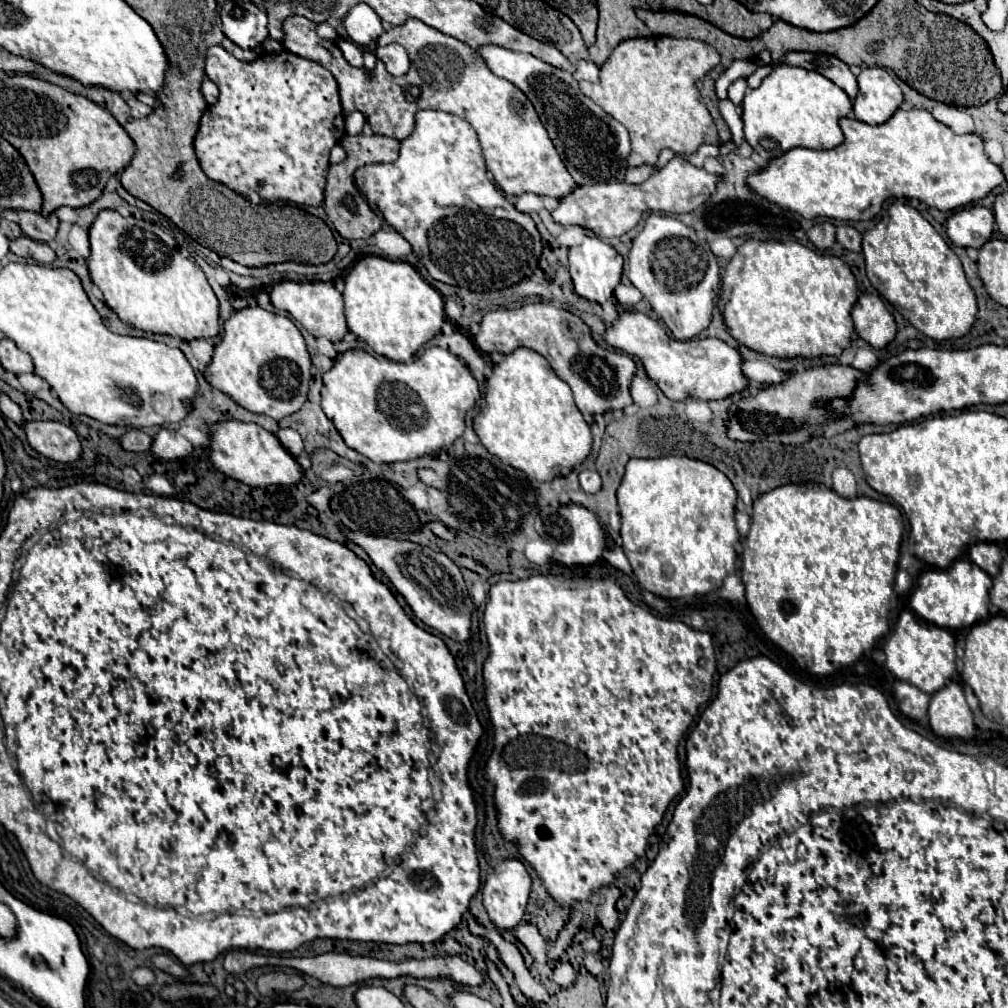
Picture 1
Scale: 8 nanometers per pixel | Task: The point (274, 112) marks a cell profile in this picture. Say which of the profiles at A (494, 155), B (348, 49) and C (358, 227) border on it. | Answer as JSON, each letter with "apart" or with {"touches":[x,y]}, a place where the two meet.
{"A":{"touches":[325,68]},"B":"apart","C":{"touches":[325,185]}}

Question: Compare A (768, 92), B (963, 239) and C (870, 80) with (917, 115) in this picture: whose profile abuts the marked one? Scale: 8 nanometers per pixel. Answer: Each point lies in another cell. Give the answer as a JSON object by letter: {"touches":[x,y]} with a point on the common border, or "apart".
{"A":{"touches":[816,148]},"B":{"touches":[963,207]},"C":{"touches":[873,123]}}

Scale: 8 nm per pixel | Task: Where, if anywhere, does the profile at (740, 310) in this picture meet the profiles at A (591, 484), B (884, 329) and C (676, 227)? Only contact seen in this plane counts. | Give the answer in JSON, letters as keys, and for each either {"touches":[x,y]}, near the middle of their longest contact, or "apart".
{"A":"apart","B":{"touches":[851,315]},"C":{"touches":[720,287]}}

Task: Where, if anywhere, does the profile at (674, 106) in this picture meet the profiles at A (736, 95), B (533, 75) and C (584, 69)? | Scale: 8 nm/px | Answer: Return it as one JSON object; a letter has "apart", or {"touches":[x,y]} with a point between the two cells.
{"A":"apart","B":{"touches":[613,118]},"C":{"touches":[591,81]}}

